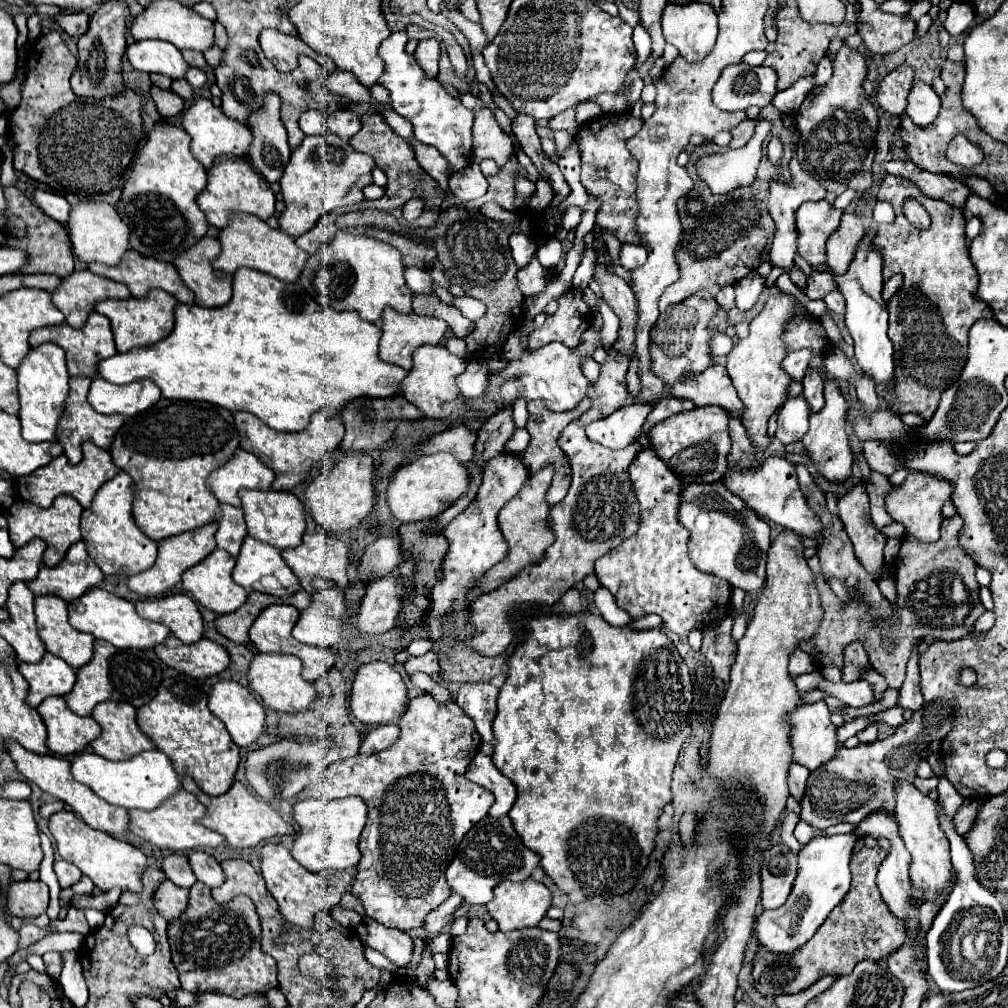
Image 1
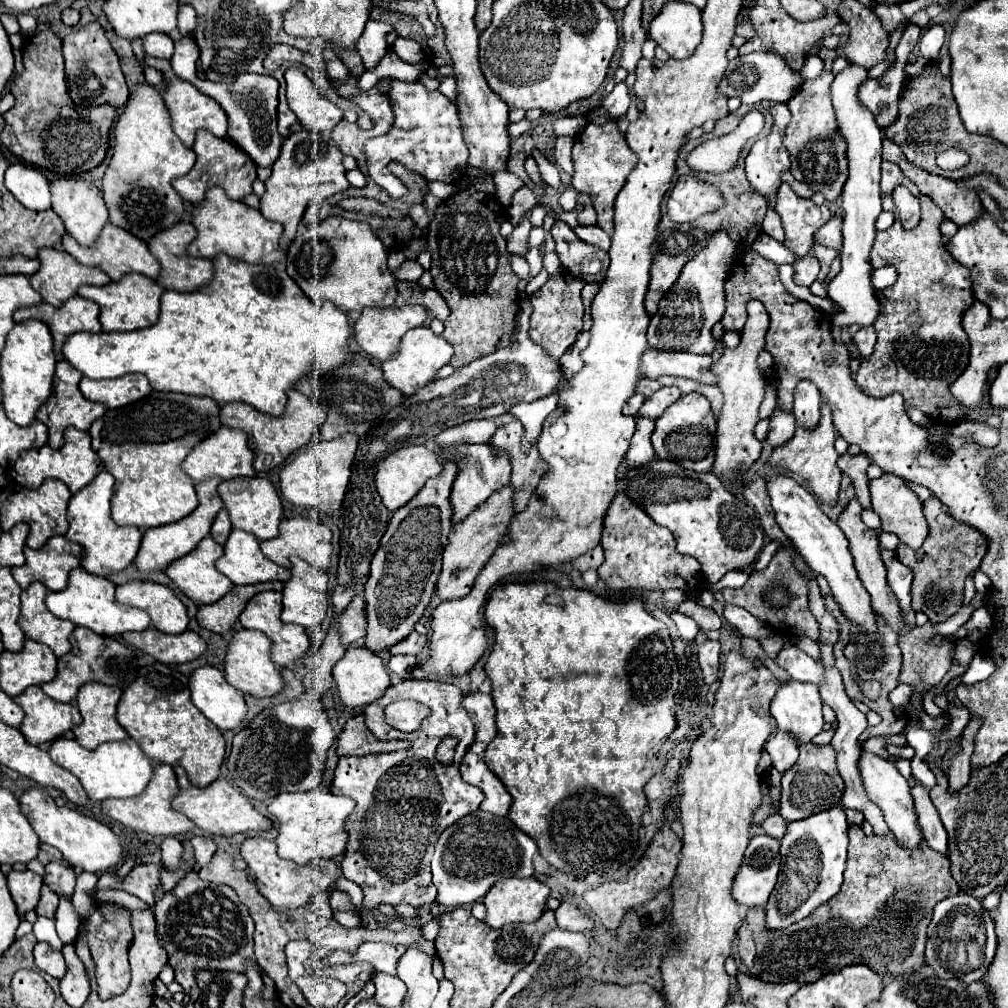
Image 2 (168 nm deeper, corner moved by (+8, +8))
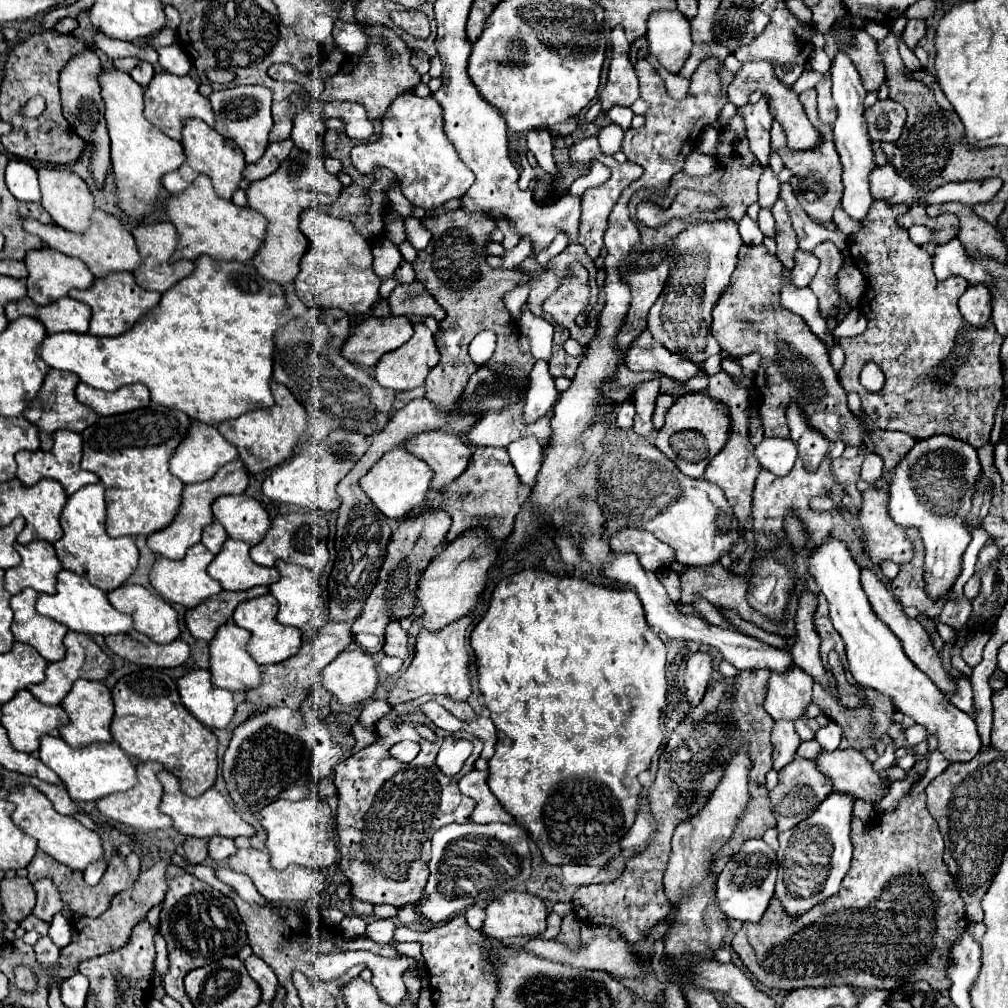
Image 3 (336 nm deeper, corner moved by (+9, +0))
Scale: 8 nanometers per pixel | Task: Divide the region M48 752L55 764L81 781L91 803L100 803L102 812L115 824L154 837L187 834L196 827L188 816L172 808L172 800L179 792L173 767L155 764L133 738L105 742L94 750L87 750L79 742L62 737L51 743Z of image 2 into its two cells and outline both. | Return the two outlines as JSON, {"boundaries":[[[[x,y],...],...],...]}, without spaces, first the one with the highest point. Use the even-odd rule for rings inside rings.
{"boundaries":[[[[62,737],[51,743],[48,752],[55,764],[68,770],[77,777],[78,781],[81,781],[85,793],[88,794],[93,804],[110,798],[140,797],[153,777],[154,761],[151,761],[151,758],[131,737],[125,740],[105,742],[94,750],[87,750],[79,742]]],[[[156,763],[154,765],[153,777],[144,793],[140,797],[128,799],[110,798],[100,804],[102,812],[110,817],[115,824],[128,827],[133,831],[145,832],[151,836],[174,837],[177,834],[187,834],[192,832],[196,824],[189,820],[188,816],[177,812],[172,808],[172,800],[179,792],[177,775],[172,766]]]]}

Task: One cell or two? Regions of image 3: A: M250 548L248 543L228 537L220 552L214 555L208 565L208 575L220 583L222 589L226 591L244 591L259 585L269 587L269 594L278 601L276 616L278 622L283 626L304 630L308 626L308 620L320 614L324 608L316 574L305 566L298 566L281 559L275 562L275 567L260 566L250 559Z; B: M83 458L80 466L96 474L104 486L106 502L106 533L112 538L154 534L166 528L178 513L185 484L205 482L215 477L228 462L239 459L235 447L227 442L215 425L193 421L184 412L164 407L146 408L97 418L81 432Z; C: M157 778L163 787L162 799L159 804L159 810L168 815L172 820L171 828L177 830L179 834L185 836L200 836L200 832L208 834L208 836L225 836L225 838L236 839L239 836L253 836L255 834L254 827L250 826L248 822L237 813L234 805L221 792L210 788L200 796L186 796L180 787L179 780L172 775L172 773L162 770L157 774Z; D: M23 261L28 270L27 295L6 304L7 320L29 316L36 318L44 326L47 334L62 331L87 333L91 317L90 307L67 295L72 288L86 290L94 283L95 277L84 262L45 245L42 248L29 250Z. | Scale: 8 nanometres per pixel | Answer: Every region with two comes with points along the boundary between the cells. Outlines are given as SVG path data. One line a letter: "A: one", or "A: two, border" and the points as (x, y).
A: two, border (275, 566), (279, 577), (269, 587)
B: two, border (192, 420), (168, 460), (169, 471), (184, 484)
C: one
D: two, border (26, 295), (42, 305), (66, 295)

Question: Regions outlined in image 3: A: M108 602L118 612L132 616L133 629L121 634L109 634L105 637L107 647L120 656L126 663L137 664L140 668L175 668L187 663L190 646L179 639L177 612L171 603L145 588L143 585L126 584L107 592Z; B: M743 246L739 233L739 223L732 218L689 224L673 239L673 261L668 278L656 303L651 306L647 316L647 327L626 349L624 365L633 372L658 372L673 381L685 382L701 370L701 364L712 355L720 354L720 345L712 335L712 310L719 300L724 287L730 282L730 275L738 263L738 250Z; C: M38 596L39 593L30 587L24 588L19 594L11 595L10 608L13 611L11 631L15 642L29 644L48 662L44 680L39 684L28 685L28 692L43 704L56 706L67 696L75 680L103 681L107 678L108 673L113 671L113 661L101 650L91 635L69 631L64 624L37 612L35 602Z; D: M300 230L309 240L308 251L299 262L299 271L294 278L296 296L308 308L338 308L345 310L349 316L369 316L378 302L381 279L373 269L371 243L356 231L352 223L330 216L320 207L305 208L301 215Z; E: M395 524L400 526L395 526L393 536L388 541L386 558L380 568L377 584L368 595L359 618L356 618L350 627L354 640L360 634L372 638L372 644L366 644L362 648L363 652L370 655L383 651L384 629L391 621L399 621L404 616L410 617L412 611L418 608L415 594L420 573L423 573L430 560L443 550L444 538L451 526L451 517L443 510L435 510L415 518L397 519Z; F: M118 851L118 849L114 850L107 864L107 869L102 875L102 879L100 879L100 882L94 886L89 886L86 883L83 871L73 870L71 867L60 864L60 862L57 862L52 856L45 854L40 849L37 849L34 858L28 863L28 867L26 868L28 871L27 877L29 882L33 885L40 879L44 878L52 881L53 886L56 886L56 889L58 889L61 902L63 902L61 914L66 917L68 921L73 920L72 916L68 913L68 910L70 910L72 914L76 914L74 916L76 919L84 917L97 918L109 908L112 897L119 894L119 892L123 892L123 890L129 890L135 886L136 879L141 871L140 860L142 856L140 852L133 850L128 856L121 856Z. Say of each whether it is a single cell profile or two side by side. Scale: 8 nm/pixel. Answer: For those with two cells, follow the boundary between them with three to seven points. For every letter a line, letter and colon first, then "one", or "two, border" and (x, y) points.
A: two, border (133, 629), (135, 628), (147, 635), (156, 643), (167, 643), (173, 639), (178, 639)
B: two, border (647, 326), (649, 332), (669, 349), (690, 361), (700, 364)
C: two, border (68, 630), (63, 639), (65, 653), (61, 658), (48, 663)
D: one
E: one
F: one

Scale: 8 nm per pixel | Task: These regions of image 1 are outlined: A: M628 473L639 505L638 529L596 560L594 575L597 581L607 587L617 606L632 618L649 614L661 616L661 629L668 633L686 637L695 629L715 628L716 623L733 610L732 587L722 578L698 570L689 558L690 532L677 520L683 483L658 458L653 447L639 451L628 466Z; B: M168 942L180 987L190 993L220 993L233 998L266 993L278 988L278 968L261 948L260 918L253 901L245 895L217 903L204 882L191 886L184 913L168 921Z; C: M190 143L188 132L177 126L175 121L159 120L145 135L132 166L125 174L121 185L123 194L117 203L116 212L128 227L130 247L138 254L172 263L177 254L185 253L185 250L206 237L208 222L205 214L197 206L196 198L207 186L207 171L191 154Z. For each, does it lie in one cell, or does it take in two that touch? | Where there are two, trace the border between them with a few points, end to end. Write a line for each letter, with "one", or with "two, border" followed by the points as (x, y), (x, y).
A: one
B: one
C: one

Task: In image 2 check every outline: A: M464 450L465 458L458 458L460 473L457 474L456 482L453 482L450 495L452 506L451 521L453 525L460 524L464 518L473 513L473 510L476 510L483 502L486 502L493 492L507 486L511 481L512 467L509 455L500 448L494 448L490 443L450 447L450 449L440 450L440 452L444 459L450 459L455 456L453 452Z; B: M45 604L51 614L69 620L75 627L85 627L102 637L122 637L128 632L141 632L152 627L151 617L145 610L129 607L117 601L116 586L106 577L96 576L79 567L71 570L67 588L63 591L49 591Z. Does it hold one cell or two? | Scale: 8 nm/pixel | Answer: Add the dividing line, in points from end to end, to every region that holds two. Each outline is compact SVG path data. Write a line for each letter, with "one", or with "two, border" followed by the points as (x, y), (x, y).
A: one
B: one

